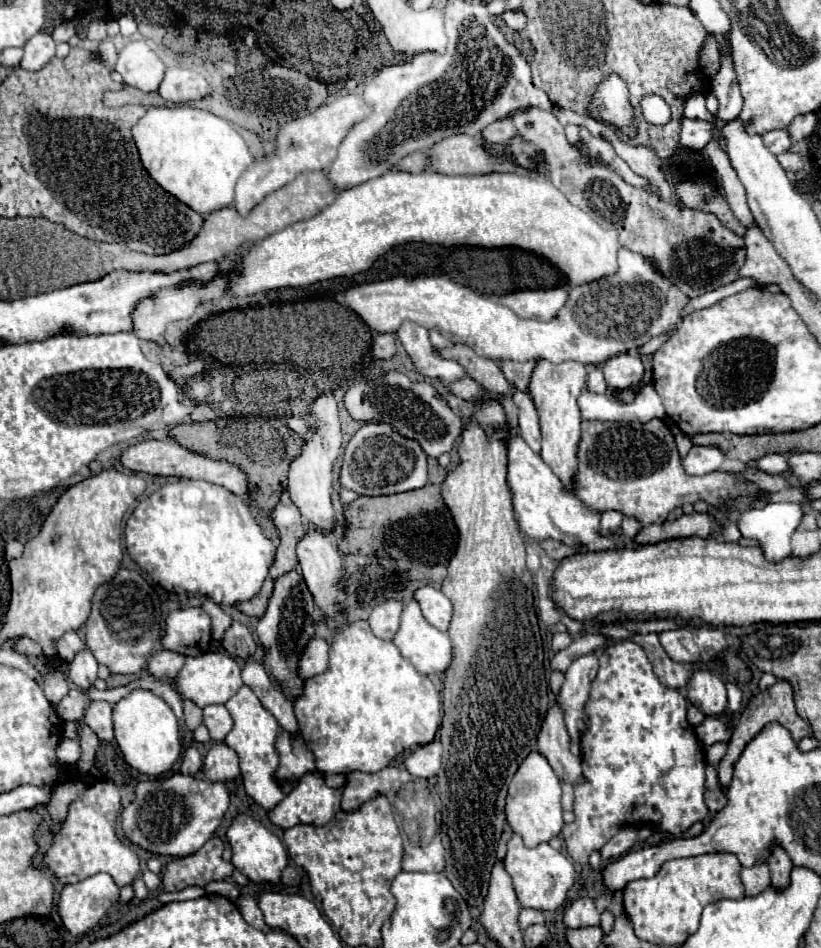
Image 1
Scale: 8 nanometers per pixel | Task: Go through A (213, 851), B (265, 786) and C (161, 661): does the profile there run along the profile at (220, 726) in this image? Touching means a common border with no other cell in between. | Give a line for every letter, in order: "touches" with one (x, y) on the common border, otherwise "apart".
A: apart
B: touches (232, 721)
C: apart

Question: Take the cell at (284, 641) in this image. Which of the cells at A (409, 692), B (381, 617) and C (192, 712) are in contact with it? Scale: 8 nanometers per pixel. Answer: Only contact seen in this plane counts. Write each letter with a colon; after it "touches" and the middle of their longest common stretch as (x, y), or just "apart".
A: touches (302, 691)
B: apart
C: apart

